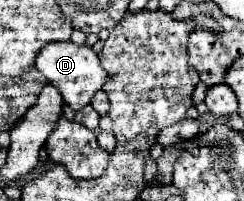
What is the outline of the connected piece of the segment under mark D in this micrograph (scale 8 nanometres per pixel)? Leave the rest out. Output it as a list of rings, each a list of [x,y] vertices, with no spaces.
[[[53,42],[47,44],[39,56],[37,56],[37,70],[59,90],[59,94],[63,96],[63,102],[67,106],[71,106],[75,112],[79,112],[81,108],[85,108],[93,94],[97,90],[101,90],[101,86],[105,84],[105,70],[101,68],[99,56],[93,52],[93,48],[89,46],[77,46],[73,42]]]

